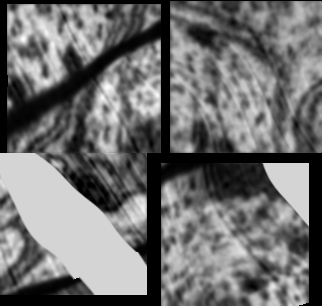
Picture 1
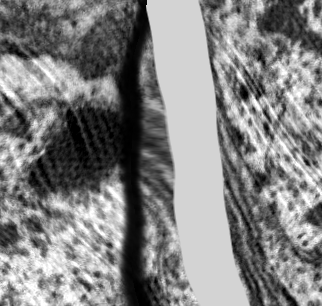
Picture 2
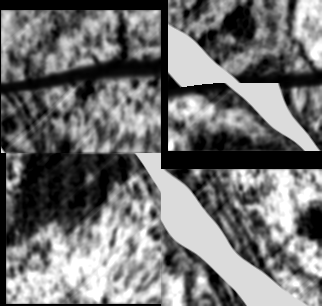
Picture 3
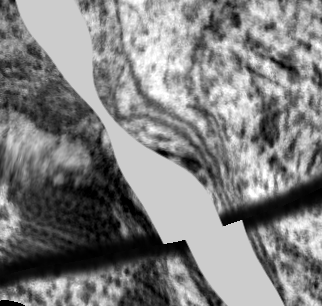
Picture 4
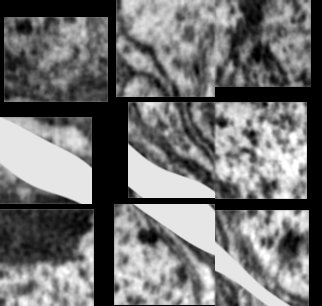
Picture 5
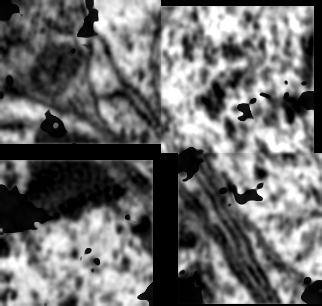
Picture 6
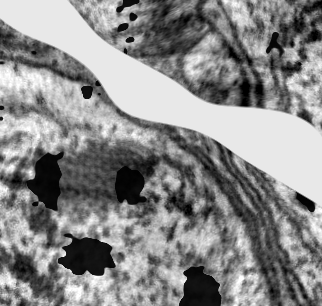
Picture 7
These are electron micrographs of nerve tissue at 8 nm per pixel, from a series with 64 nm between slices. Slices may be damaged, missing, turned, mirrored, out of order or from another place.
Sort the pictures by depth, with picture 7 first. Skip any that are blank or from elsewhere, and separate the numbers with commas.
7, 1, 5, 2, 3, 4, 6

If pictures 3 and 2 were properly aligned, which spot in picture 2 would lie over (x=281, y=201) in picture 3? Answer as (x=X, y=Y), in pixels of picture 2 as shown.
(x=292, y=192)

